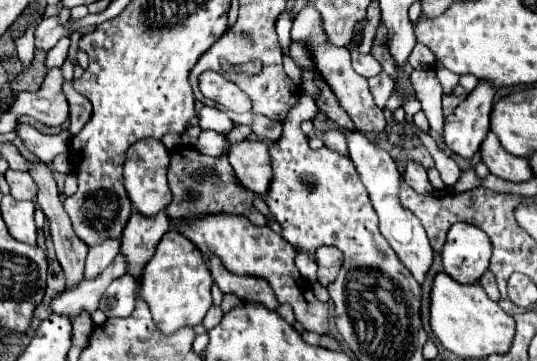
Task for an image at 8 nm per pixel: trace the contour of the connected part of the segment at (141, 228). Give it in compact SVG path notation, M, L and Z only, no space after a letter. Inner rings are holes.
M167 209L157 213L157 217L141 217L137 211L131 213L127 227L121 237L121 253L125 253L129 271L135 279L141 277L145 261L149 261L155 253L157 241L169 229Z

